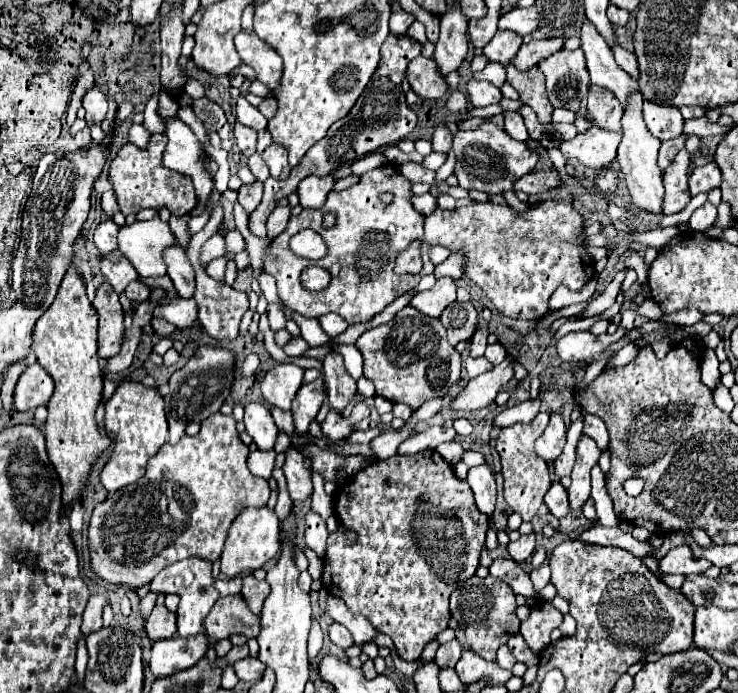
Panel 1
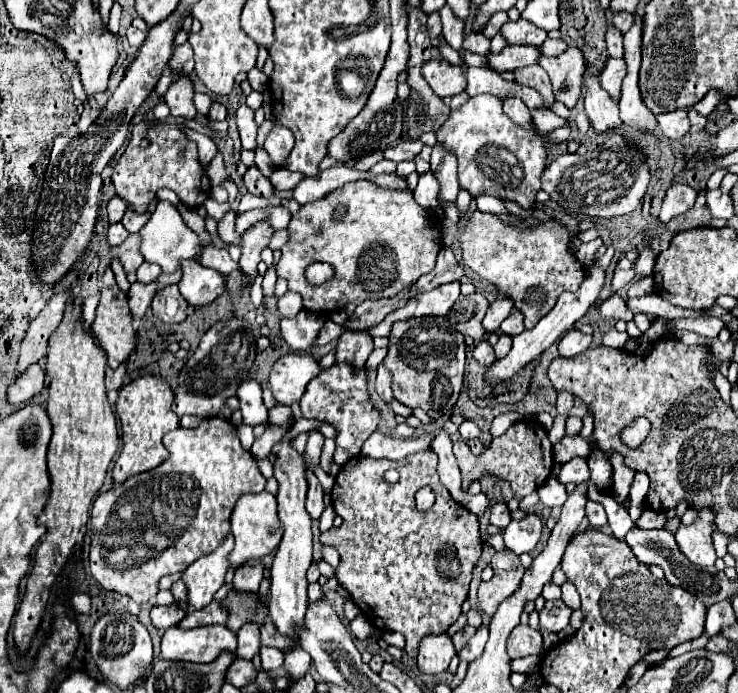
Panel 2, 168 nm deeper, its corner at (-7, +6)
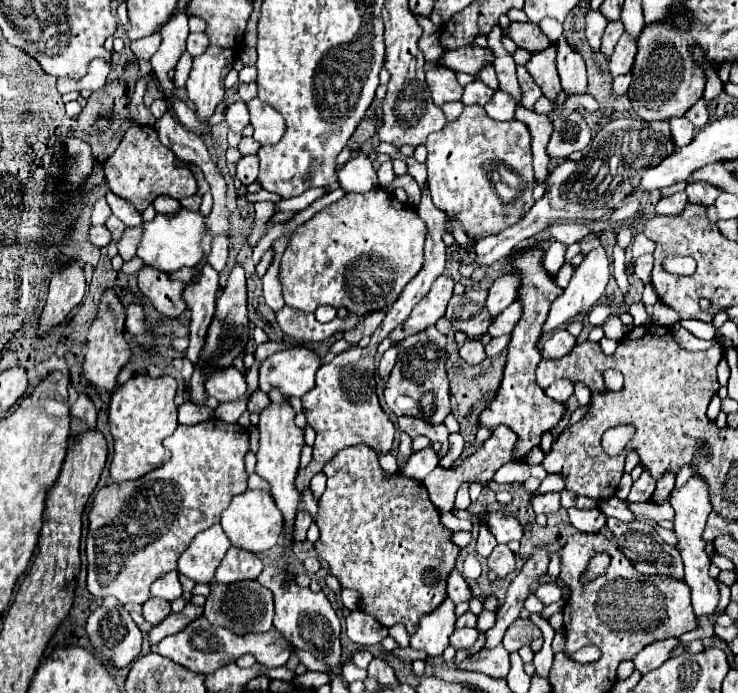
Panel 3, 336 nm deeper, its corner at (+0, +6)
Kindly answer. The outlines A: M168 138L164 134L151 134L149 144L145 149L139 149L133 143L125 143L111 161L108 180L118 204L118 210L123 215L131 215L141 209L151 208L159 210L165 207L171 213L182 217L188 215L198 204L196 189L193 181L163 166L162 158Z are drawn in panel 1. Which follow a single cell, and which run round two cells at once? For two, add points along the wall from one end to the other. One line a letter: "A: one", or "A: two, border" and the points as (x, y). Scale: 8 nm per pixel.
A: one

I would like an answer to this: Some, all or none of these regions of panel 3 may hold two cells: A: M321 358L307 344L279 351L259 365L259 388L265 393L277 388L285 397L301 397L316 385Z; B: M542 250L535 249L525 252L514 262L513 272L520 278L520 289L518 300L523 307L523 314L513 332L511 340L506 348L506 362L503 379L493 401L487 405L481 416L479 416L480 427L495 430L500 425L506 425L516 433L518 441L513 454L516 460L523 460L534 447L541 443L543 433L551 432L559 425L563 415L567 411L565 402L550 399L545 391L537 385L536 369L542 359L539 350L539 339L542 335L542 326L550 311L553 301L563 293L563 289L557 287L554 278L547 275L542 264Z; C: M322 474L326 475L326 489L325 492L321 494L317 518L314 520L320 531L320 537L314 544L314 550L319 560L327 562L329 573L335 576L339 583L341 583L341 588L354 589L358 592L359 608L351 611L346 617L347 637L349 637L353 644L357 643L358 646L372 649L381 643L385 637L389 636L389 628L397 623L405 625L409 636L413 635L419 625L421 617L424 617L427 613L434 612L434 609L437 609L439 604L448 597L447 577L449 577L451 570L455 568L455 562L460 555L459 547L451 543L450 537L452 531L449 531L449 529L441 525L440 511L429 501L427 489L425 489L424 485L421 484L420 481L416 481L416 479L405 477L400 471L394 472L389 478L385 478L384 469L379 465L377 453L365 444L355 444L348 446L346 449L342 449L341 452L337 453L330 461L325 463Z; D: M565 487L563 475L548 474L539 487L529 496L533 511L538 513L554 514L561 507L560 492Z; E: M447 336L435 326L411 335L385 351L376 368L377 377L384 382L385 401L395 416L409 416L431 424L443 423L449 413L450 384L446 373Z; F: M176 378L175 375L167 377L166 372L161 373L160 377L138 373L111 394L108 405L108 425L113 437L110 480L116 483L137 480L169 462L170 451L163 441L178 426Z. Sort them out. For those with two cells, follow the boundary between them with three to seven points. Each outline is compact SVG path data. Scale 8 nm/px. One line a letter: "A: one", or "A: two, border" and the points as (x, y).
A: one
B: one
C: two, border (359, 608), (374, 617), (388, 628)
D: two, border (559, 492), (547, 491), (530, 498)
E: two, border (395, 345), (398, 347), (397, 358), (387, 380), (384, 382)
F: one

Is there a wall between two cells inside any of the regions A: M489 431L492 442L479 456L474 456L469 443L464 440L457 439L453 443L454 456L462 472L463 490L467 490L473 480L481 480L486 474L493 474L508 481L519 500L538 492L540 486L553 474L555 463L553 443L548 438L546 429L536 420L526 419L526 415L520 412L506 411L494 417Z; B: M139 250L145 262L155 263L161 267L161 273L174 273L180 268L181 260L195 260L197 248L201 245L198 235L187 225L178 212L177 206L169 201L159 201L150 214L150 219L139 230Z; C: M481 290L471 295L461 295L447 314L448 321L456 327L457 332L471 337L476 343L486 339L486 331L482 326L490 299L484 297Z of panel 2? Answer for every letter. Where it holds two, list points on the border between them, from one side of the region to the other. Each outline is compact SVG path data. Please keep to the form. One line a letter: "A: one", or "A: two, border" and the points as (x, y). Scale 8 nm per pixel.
A: two, border (525, 419), (513, 422), (501, 434), (492, 438)
B: one
C: one

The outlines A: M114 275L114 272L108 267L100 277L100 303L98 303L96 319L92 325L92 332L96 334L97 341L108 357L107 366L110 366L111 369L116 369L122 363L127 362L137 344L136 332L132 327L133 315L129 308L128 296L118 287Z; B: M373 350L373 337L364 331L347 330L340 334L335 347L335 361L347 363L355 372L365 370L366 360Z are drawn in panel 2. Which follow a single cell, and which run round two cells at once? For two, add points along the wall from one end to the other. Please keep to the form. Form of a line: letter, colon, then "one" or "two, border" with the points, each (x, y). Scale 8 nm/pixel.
A: one
B: one

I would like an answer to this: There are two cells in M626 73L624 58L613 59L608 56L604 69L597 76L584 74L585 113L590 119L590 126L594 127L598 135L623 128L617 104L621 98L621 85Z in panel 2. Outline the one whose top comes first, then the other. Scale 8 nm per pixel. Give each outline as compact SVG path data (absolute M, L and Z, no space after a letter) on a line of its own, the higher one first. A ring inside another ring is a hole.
M609 56L602 72L597 73L602 89L607 91L610 98L617 104L621 98L621 85L626 73L627 66L624 58L613 59Z
M590 73L584 74L583 85L586 86L585 113L595 133L603 135L612 129L621 130L623 121L620 119L618 105L608 92L602 89L598 75L594 77Z

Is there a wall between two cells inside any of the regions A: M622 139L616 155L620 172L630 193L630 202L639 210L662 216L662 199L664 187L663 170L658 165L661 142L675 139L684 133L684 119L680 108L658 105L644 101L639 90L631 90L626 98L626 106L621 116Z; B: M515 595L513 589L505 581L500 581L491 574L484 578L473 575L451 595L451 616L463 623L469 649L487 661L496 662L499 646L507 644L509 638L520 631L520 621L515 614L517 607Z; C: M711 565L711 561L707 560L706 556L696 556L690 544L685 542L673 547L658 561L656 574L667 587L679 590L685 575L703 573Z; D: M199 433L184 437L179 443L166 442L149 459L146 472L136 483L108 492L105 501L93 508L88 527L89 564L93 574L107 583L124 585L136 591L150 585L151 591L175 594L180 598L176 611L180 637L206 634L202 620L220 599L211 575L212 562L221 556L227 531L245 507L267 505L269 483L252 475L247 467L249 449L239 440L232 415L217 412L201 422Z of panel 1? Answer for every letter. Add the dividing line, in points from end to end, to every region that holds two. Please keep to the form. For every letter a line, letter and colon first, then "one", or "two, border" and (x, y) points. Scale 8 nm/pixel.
A: two, border (644, 101), (641, 106), (641, 112), (645, 126), (661, 141)
B: one
C: two, border (658, 568), (666, 573), (680, 573), (683, 576)
D: two, border (211, 562), (208, 559), (199, 557), (182, 558), (162, 569), (151, 580), (150, 584)

